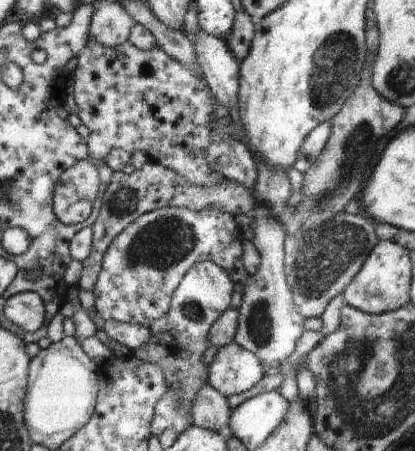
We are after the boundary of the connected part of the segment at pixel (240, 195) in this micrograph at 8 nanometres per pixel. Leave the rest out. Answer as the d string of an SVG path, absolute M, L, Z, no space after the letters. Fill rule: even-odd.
M149 160L142 169L136 169L134 173L114 172L110 184L100 194L101 206L98 208L99 215L91 226L93 230L92 250L88 258L82 262L82 274L76 286L82 287L84 291L93 291L98 278L98 273L102 269L102 257L110 243L120 234L130 223L138 217L150 213L165 206L186 207L192 211L200 211L206 207L216 207L222 209L230 215L246 214L255 206L255 199L244 186L233 180L222 180L219 184L210 188L187 183L182 175L172 169L164 167L159 162Z

